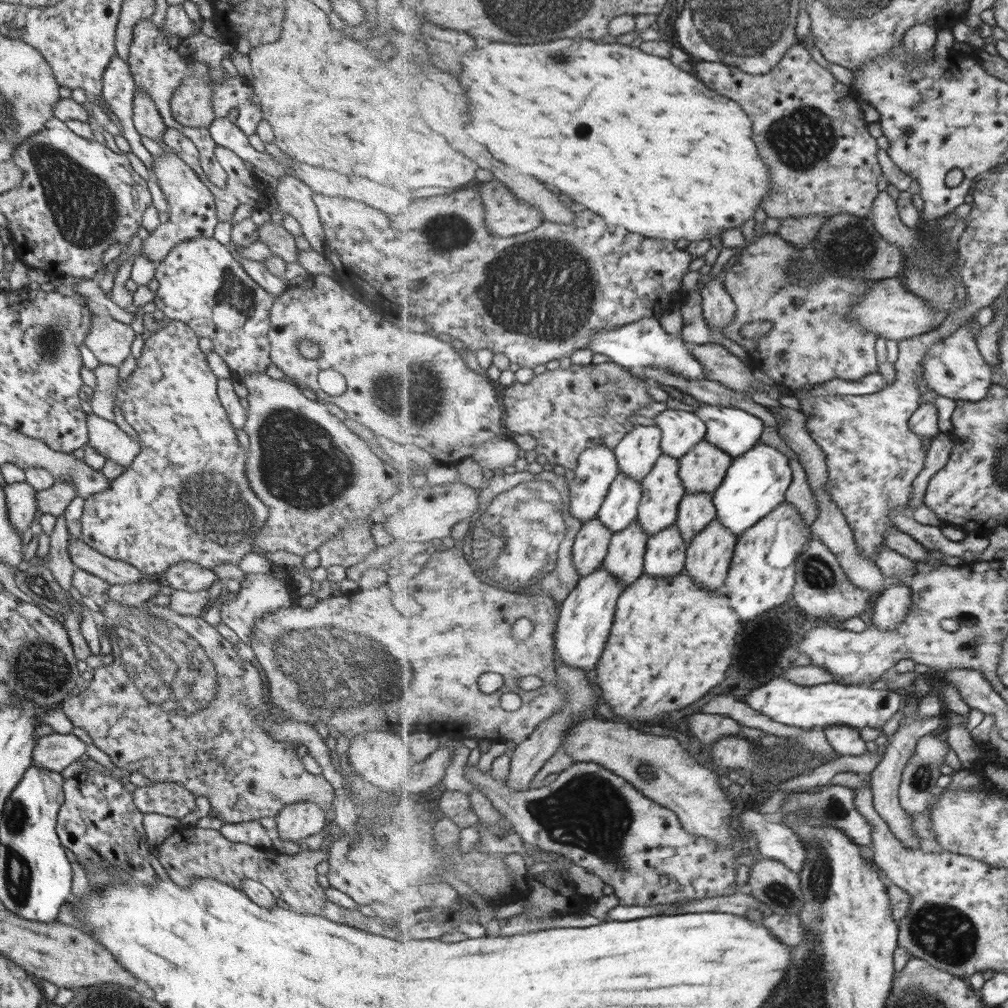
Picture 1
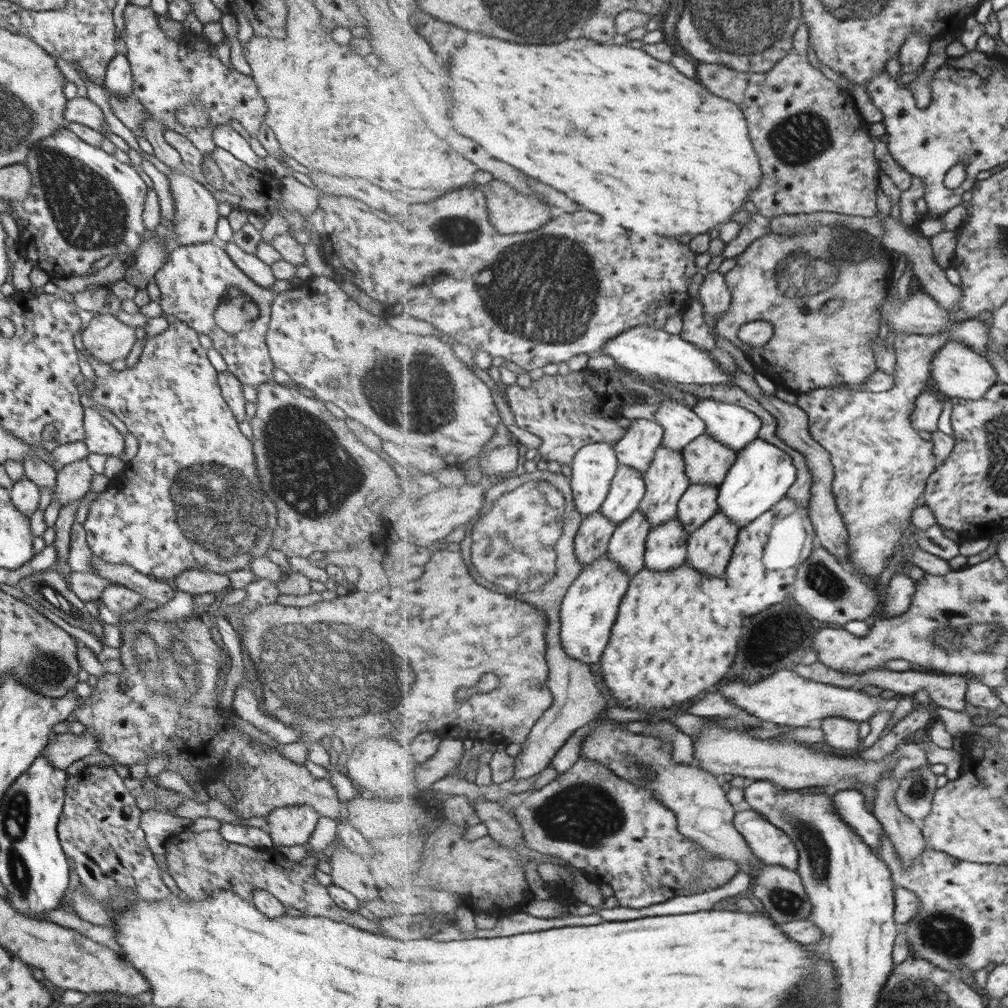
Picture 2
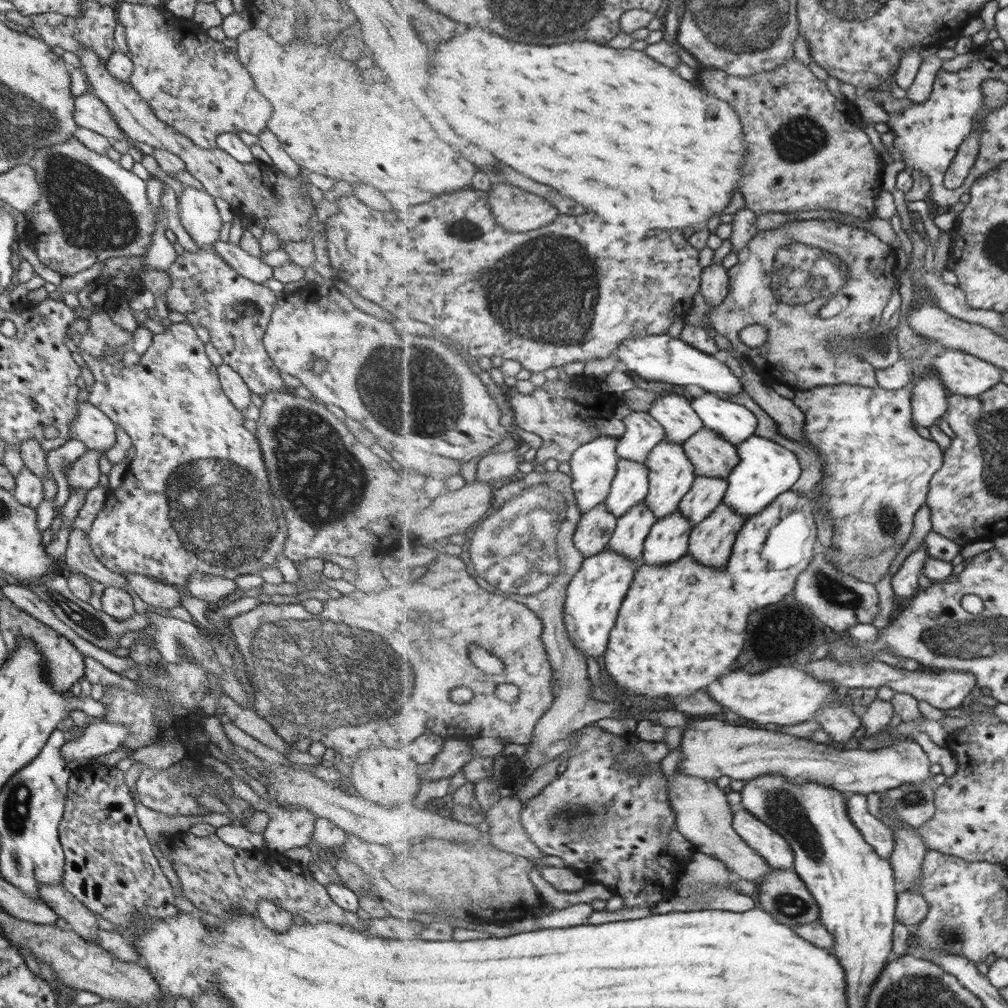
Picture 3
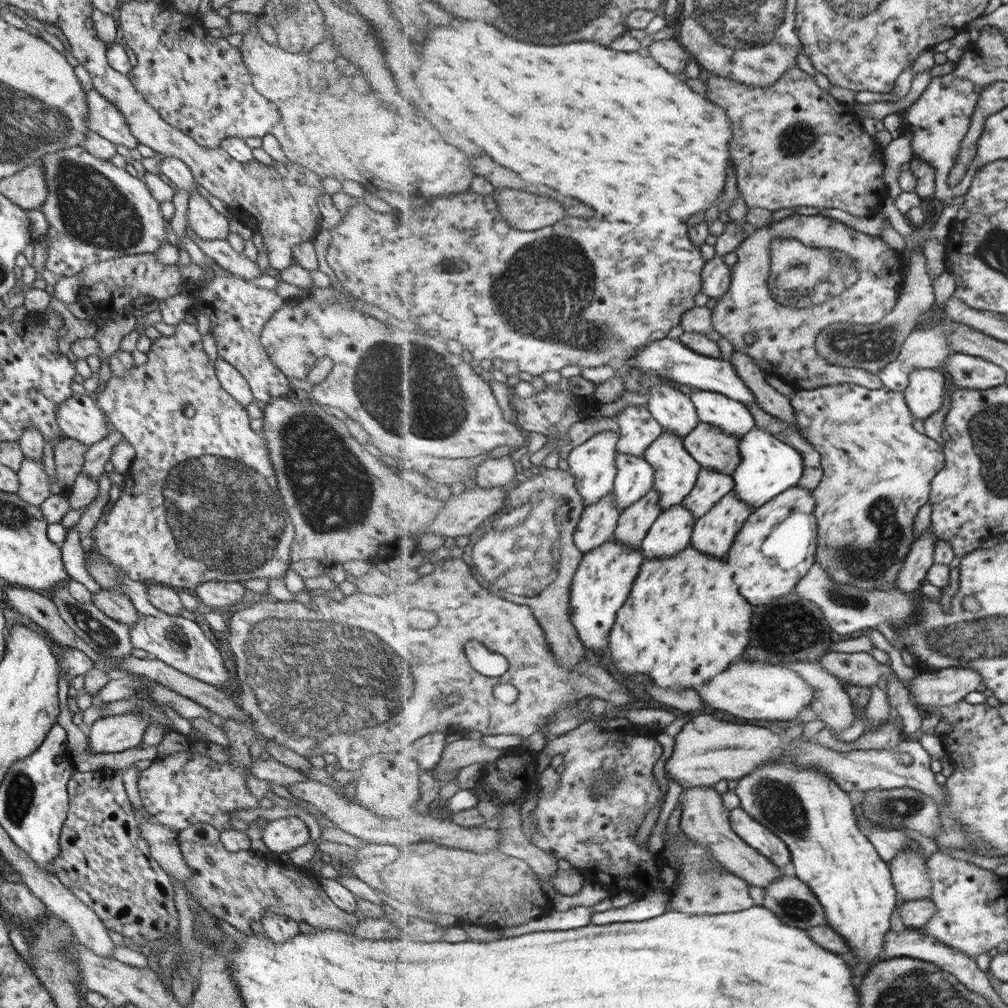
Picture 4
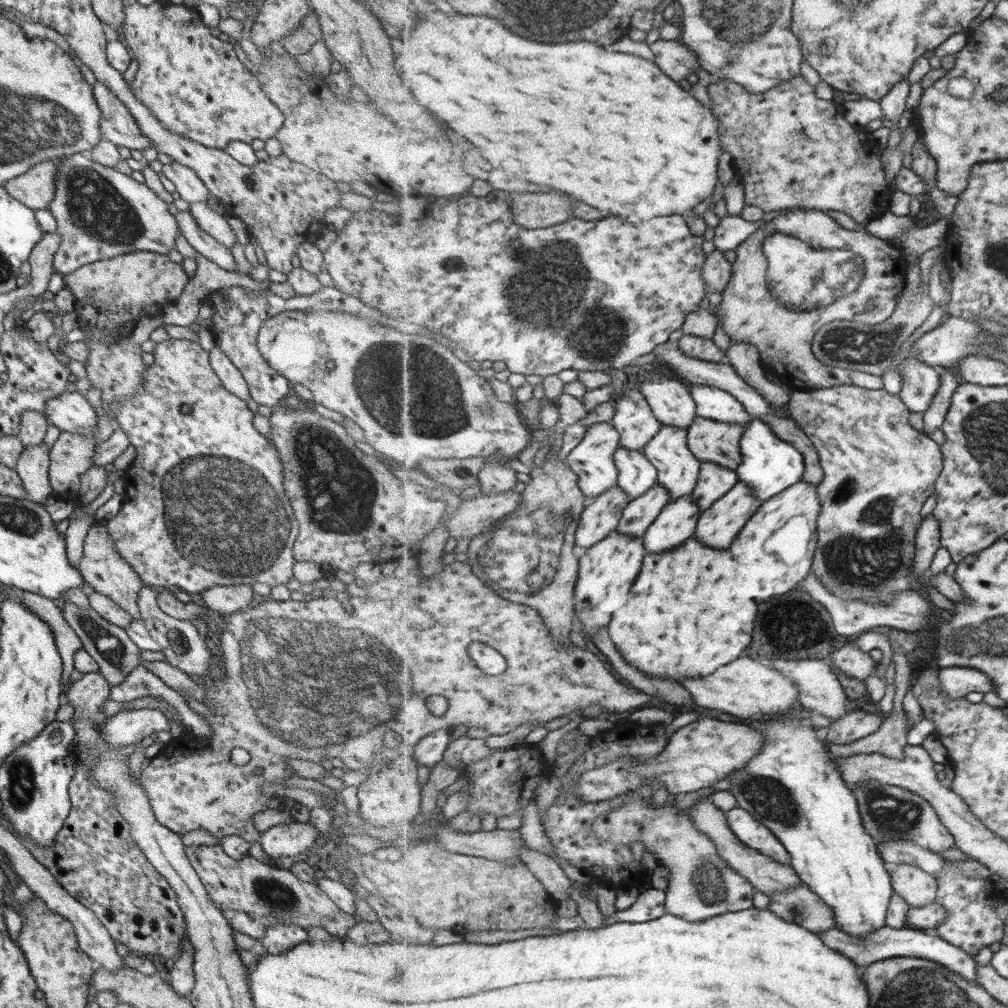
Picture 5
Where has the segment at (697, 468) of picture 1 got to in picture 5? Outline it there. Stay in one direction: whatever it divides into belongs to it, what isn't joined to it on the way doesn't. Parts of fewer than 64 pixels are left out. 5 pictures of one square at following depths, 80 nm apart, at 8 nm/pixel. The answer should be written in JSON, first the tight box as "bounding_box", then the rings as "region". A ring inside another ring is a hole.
{"bounding_box":[688,416,747,471],"region":[[[697,416],[688,432],[688,445],[700,460],[736,471],[741,464],[741,437],[747,425],[734,425]]]}

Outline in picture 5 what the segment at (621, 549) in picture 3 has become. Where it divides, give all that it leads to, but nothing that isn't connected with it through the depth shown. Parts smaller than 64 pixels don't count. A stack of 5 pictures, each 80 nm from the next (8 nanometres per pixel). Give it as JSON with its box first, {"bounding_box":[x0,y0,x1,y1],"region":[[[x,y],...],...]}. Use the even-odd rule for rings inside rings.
{"bounding_box":[617,482,670,537],"region":[[[658,482],[643,496],[627,505],[617,532],[632,537],[644,537],[648,528],[664,512],[664,508],[670,502],[670,496],[669,489]]]}

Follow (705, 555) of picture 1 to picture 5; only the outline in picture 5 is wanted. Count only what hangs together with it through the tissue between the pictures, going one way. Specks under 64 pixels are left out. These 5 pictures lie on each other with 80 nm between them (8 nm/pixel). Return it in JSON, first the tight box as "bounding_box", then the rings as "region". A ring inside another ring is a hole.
{"bounding_box":[695,480,763,548],"region":[[[739,480],[735,488],[702,513],[695,536],[713,548],[729,548],[763,503],[752,486]]]}

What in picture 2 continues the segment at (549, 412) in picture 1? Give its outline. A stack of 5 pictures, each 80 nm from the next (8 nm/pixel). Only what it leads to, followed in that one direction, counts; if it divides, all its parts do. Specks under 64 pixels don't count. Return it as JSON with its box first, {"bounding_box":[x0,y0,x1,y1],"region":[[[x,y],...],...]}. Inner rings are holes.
{"bounding_box":[503,366,642,466],"region":[[[620,366],[612,370],[599,371],[584,368],[580,371],[569,371],[566,375],[543,375],[540,379],[532,381],[530,387],[526,389],[514,383],[503,388],[503,392],[517,426],[542,440],[541,445],[537,448],[540,456],[547,463],[555,460],[561,465],[571,466],[580,448],[596,442],[616,444],[625,436],[627,428],[620,428],[617,425],[617,419],[623,417],[621,411],[625,406],[637,403],[637,399],[641,400],[642,396],[641,393],[624,387],[623,373],[625,369],[621,369]]]}

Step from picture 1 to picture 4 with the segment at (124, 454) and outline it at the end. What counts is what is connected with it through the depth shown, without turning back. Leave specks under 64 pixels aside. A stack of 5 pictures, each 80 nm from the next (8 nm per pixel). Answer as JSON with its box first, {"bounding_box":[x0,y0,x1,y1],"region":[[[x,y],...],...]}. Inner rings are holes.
{"bounding_box":[55,394,108,445],"region":[[[72,394],[57,406],[55,411],[55,422],[58,428],[62,431],[64,436],[74,438],[78,440],[82,445],[92,445],[94,442],[101,440],[108,432],[105,427],[105,419],[103,413],[99,408],[95,407],[93,400],[91,400],[90,394]]]}

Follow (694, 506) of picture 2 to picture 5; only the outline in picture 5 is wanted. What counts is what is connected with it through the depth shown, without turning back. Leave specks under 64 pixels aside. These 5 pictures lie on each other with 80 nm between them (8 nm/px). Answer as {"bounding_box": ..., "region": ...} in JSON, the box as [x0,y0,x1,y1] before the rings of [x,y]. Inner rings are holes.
{"bounding_box":[692,461,740,512],"region":[[[701,461],[700,481],[692,495],[694,501],[701,507],[702,512],[705,512],[732,488],[735,488],[740,478],[737,471],[726,466]]]}

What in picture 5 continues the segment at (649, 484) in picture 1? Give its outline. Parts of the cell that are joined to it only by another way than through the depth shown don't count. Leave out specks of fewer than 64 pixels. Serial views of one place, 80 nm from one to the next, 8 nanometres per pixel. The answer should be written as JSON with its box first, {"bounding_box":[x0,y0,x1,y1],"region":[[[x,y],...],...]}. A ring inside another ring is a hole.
{"bounding_box":[643,425,702,502],"region":[[[663,425],[652,441],[649,441],[643,452],[658,468],[658,482],[669,489],[670,502],[691,495],[700,481],[702,461],[692,453],[688,445],[689,429],[677,425]]]}

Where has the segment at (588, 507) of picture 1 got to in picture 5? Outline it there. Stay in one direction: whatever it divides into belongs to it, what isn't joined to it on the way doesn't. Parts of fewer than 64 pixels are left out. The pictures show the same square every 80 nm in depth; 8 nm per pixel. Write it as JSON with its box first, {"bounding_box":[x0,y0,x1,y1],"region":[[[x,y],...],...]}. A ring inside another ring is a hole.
{"bounding_box":[566,421,620,500],"region":[[[605,421],[590,425],[582,441],[568,454],[566,462],[578,474],[580,487],[590,500],[618,484],[620,470],[617,468],[615,456],[620,447],[620,431]]]}

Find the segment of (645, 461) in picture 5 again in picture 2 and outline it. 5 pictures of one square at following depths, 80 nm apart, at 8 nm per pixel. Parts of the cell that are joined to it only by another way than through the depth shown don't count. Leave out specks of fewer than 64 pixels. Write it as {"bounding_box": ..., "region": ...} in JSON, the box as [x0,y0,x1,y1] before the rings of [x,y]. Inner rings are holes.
{"bounding_box":[601,464,646,525],"region":[[[620,464],[601,512],[616,525],[624,523],[640,508],[646,493],[644,474],[632,466]]]}

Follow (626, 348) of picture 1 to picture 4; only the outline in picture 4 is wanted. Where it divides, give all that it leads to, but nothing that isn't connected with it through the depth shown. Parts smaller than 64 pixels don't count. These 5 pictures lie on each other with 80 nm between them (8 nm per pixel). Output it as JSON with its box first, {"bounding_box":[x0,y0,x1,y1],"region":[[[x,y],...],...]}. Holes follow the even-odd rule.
{"bounding_box":[632,337,758,406],"region":[[[667,337],[654,340],[646,348],[642,348],[636,356],[632,356],[632,359],[636,360],[635,368],[640,369],[642,372],[657,374],[657,376],[662,376],[679,384],[686,384],[689,387],[693,386],[699,390],[717,391],[729,398],[737,399],[747,406],[755,405],[755,402],[758,402],[757,397],[743,382],[730,360],[725,361],[703,356],[703,354],[699,354],[685,346],[679,339],[673,340]]]}

